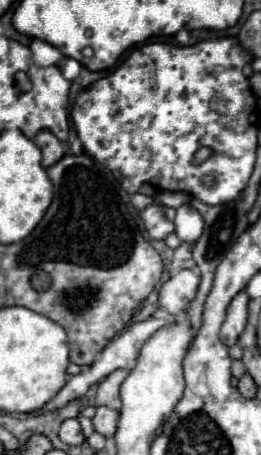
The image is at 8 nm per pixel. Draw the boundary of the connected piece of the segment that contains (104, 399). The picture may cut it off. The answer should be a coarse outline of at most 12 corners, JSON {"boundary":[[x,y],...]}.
{"boundary":[[116,370],[98,384],[96,406],[120,410],[120,384],[128,370]]}

